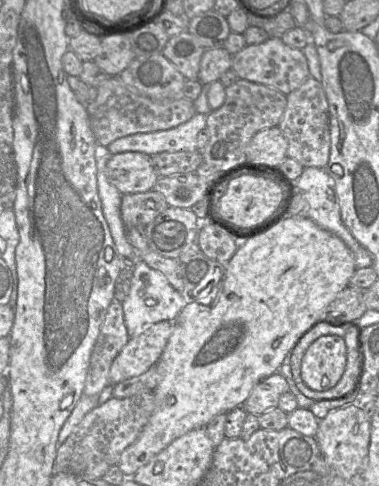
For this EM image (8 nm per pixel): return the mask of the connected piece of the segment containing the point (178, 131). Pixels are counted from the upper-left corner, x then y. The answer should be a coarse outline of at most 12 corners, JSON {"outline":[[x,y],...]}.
{"outline":[[206,115],[166,130],[127,135],[109,152],[195,151]]}

